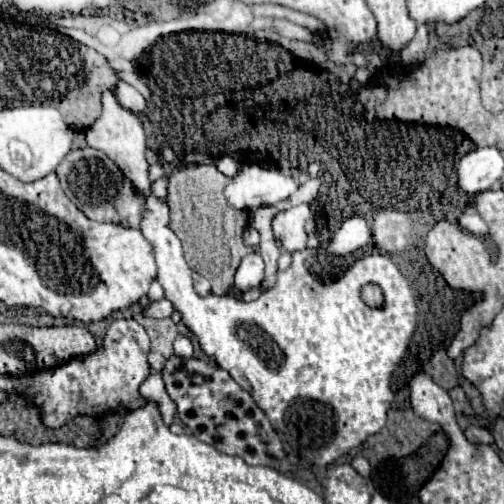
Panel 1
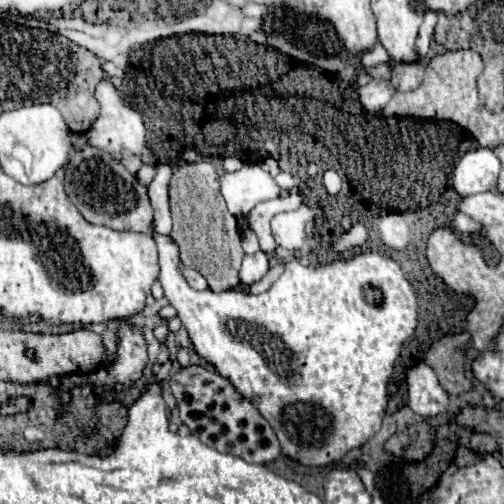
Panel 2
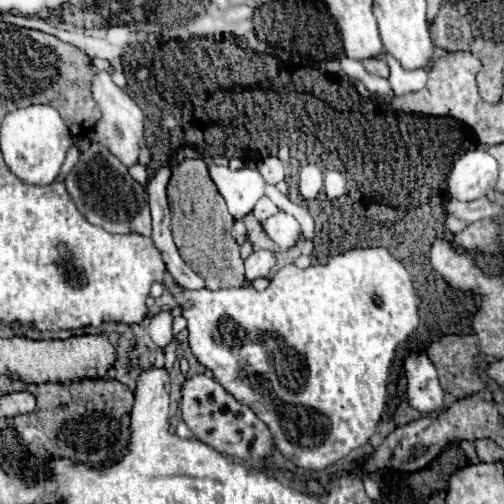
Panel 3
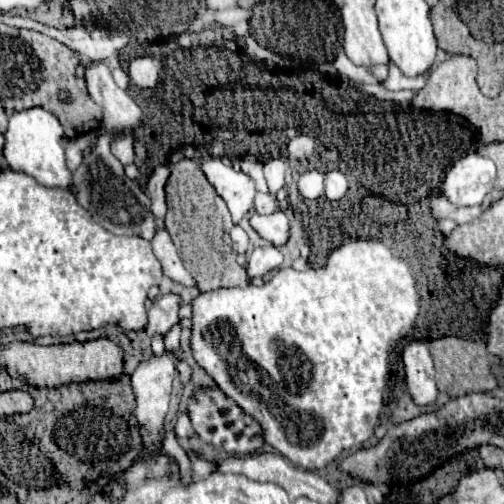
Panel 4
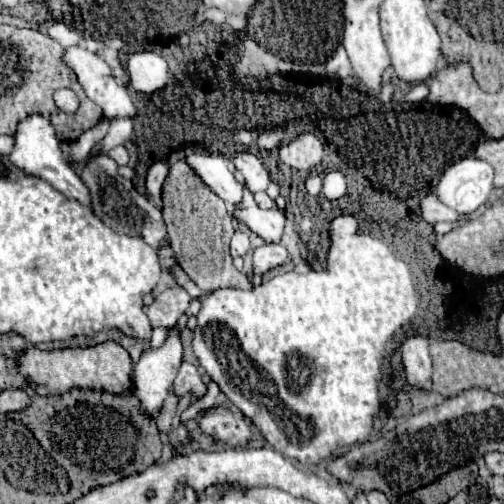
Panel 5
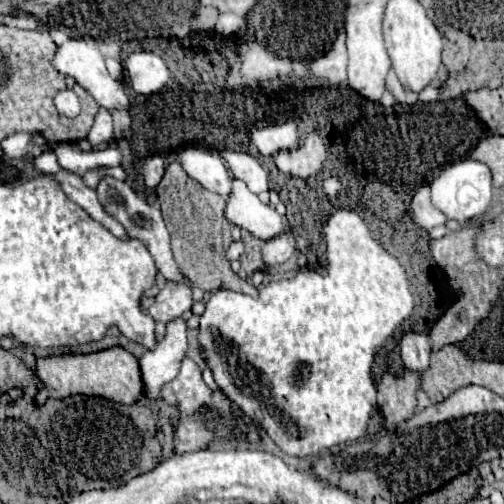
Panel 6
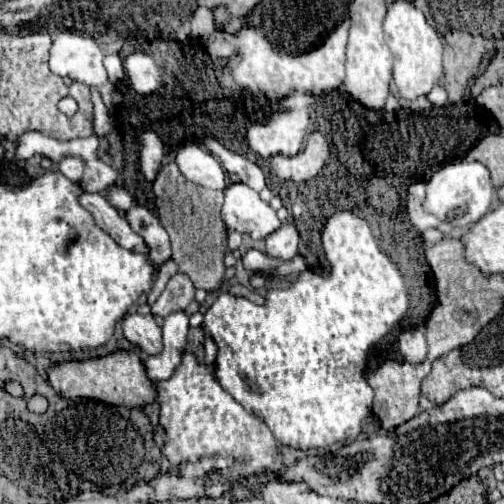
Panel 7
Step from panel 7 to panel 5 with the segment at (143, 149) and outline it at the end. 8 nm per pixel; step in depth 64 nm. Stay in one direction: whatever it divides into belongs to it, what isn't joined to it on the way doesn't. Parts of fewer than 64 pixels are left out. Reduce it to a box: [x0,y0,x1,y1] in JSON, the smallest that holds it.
[146,162,169,204]

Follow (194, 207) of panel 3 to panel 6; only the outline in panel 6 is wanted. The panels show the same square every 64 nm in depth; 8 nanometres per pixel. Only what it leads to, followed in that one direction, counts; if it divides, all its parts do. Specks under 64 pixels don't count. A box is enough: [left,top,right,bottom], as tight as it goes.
[156,162,258,298]

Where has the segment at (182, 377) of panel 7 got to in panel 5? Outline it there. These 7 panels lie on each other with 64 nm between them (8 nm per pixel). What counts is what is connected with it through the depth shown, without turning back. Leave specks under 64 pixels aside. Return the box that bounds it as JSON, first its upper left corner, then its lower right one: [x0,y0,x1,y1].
[170,362,206,398]

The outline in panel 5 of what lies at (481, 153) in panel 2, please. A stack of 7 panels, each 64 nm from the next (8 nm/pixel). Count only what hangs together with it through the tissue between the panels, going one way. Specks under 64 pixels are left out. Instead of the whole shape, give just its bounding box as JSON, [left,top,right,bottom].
[434,158,494,214]

